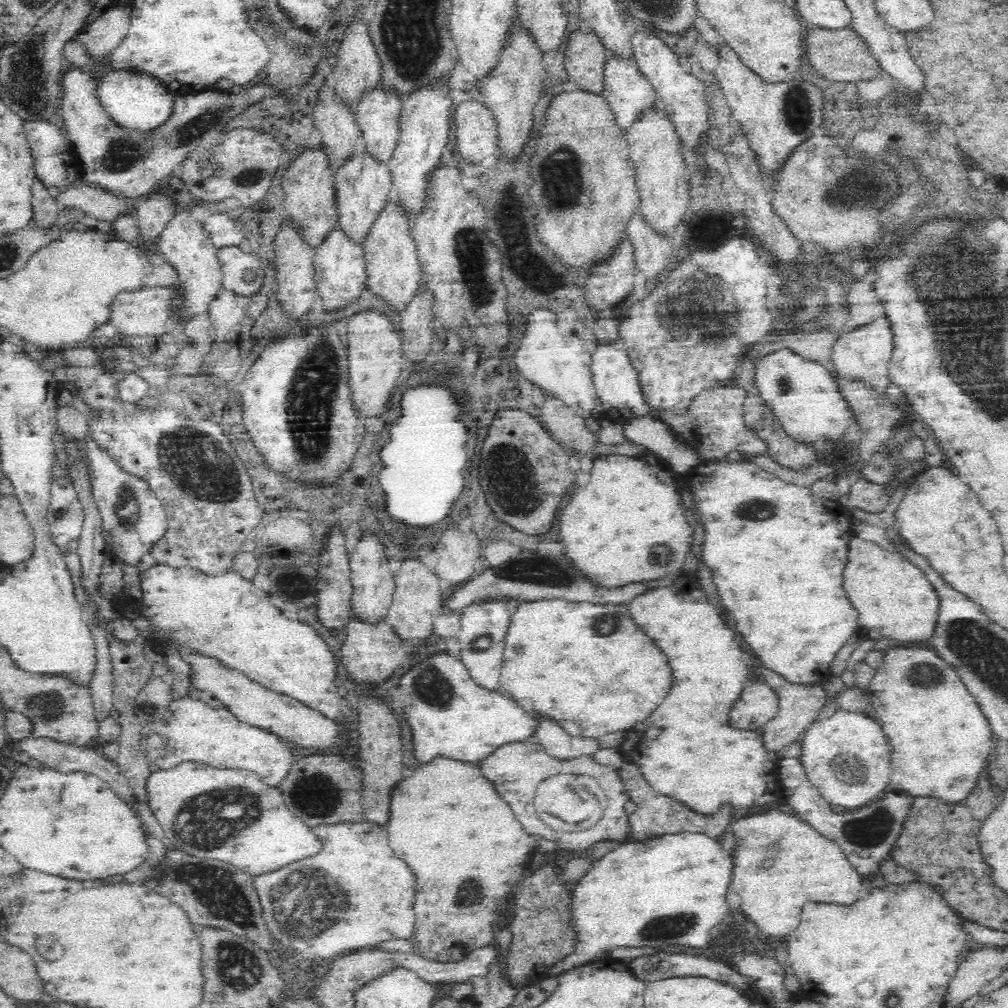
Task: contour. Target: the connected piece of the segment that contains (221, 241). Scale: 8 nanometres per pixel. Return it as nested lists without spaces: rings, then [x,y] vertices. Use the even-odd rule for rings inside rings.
[[[212,214],[202,225],[203,232],[208,235],[217,250],[238,246],[245,237],[238,220],[225,214]]]

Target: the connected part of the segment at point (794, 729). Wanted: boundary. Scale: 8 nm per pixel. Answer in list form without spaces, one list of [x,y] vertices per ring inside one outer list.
[[[739,635],[736,637],[736,642],[739,645],[743,644],[743,648],[746,649],[746,654],[752,656],[753,662],[751,664],[752,666],[756,664],[758,672],[764,676],[764,683],[768,683],[770,687],[774,689],[774,692],[777,692],[778,700],[780,701],[778,714],[776,714],[772,720],[766,722],[760,729],[766,749],[769,750],[770,754],[775,755],[779,750],[792,744],[794,740],[802,738],[804,731],[809,728],[814,720],[816,721],[816,717],[822,712],[822,708],[826,706],[828,693],[824,691],[824,686],[822,686],[822,682],[820,681],[809,683],[791,683],[790,681],[786,681],[782,675],[768,670],[766,666],[762,666],[762,661],[758,658],[754,658],[754,652],[750,650],[749,646],[746,647]]]

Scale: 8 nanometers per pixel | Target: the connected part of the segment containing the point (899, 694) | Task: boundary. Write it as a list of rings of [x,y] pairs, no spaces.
[[[888,647],[867,693],[892,746],[890,788],[948,803],[964,800],[974,788],[994,740],[976,700],[950,665],[926,647]]]

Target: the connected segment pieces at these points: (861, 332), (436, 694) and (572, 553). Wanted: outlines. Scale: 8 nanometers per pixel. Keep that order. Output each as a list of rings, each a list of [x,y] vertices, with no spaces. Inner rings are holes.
[[[885,315],[879,316],[870,324],[859,327],[854,330],[852,334],[840,335],[832,348],[832,362],[837,372],[839,372],[841,376],[847,376],[848,379],[852,380],[851,382],[861,382],[865,384],[865,386],[869,386],[869,388],[877,392],[877,394],[886,394],[889,381],[888,367],[894,350],[894,334],[892,328],[892,323],[890,323],[890,320],[888,320],[888,317]]]
[[[447,651],[435,652],[421,663],[420,668],[404,674],[398,688],[406,696],[403,702],[404,718],[411,728],[415,758],[422,765],[432,763],[440,757],[479,766],[486,758],[493,756],[498,748],[533,739],[538,727],[536,722],[526,718],[524,710],[514,704],[514,699],[507,698],[500,691],[487,691],[478,686],[472,680],[465,664]]]
[[[612,453],[594,458],[595,462],[590,472],[592,480],[584,488],[578,487],[570,502],[562,508],[558,518],[558,542],[564,546],[562,552],[566,558],[570,558],[572,568],[582,572],[594,586],[602,588],[618,588],[630,582],[648,582],[681,573],[684,556],[688,553],[686,550],[690,530],[684,522],[672,474],[668,472],[668,468],[660,466],[658,458],[652,454],[634,457]]]

